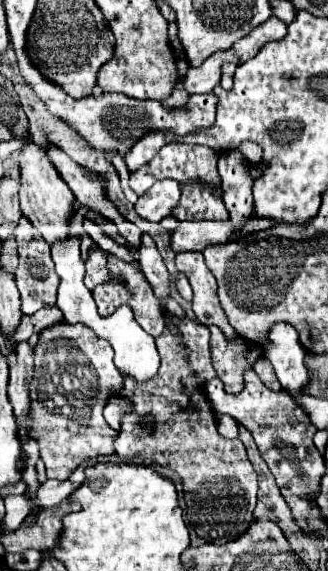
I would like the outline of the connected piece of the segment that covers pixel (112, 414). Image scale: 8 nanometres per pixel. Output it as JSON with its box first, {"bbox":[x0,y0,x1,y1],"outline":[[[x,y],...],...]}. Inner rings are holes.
{"bbox":[107,399,131,431],"outline":[[[113,399],[111,403],[107,403],[107,423],[119,431],[119,421],[121,421],[121,415],[125,409],[129,409],[131,403],[127,399]]]}

